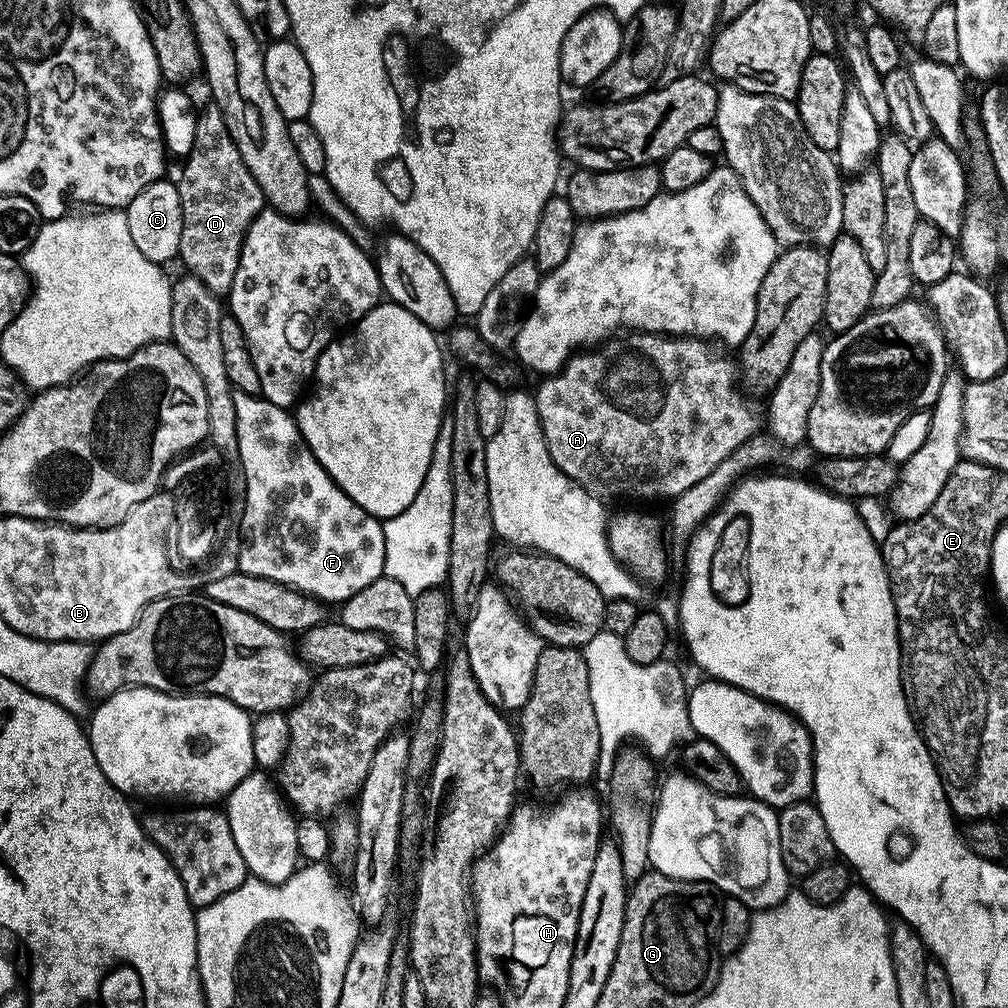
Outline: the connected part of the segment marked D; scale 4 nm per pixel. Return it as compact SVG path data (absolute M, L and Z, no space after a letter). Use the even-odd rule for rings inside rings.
M211 106L196 118L196 142L186 157L188 165L178 179L180 189L180 205L182 206L182 238L180 239L179 259L189 273L197 276L213 294L227 294L232 290L234 274L240 265L240 251L244 245L244 234L249 226L256 221L256 215L263 212L266 201L254 174L246 170L246 162L238 154L238 146L228 137L223 111Z

